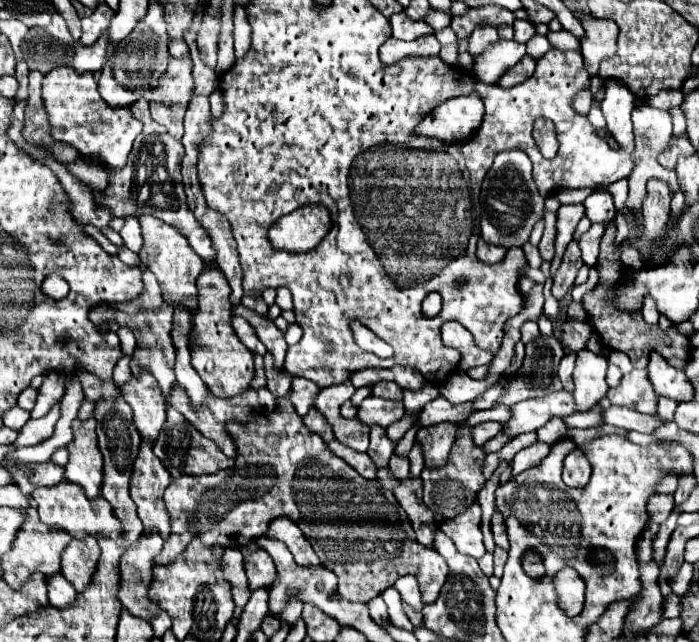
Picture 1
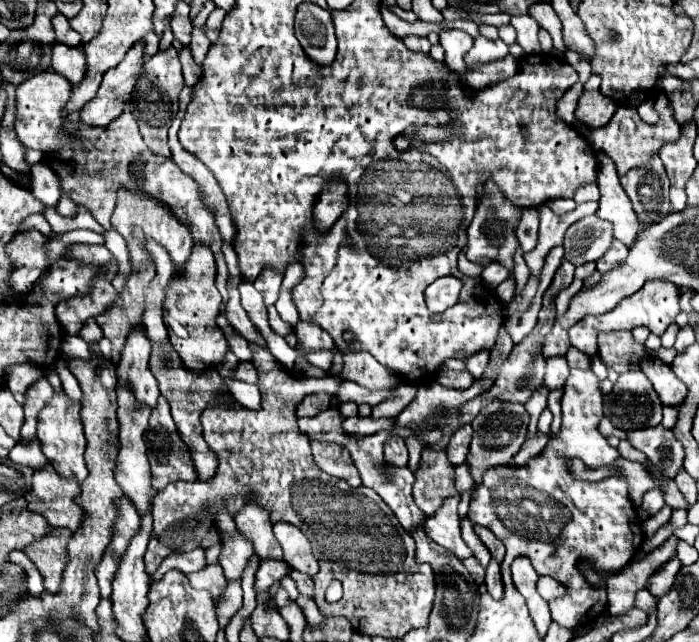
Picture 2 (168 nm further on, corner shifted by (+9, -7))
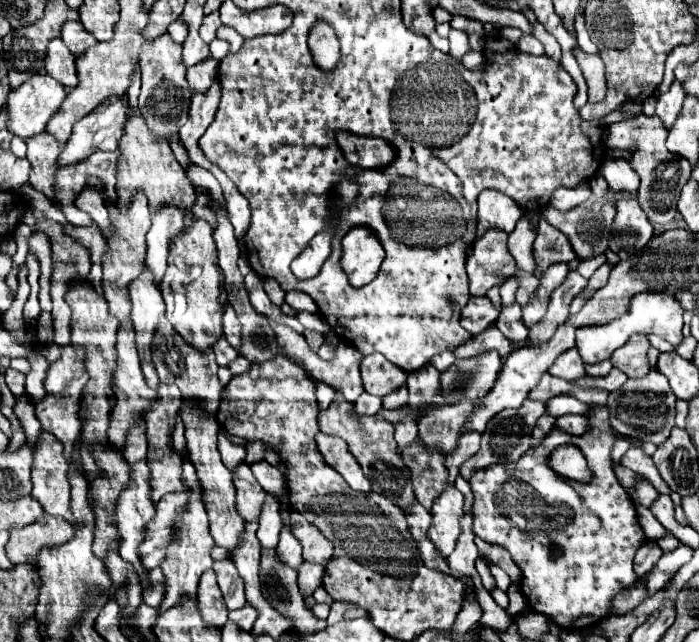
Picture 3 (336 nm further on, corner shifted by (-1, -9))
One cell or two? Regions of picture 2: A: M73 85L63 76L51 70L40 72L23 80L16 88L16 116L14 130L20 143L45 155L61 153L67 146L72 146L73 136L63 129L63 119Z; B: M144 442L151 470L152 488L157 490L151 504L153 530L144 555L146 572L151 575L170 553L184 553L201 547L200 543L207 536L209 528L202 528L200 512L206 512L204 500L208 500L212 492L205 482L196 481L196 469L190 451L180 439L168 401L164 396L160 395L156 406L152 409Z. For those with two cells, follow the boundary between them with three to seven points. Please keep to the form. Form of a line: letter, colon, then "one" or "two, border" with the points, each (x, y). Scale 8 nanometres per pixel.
A: one
B: two, border (195, 481), (182, 479), (172, 481), (157, 491)

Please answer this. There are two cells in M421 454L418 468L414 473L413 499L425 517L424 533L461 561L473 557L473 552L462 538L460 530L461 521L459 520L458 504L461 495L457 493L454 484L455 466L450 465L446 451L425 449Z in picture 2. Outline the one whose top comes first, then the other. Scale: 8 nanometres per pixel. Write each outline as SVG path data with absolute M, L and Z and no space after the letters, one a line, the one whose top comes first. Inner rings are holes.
M425 449L421 453L413 484L413 499L424 517L439 511L444 499L457 494L454 484L455 466L450 465L446 451Z
M458 493L444 499L435 515L425 517L423 530L428 538L451 552L459 560L464 561L465 558L473 557L473 552L461 535L461 521L458 514L460 499L461 495Z

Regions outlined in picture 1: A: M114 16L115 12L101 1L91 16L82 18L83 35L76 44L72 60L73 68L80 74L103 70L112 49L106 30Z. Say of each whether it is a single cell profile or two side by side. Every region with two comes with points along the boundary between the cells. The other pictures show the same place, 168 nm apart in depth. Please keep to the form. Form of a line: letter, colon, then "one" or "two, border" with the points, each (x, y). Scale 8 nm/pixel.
A: two, border (105, 34), (102, 34), (90, 45), (84, 46), (77, 43)

